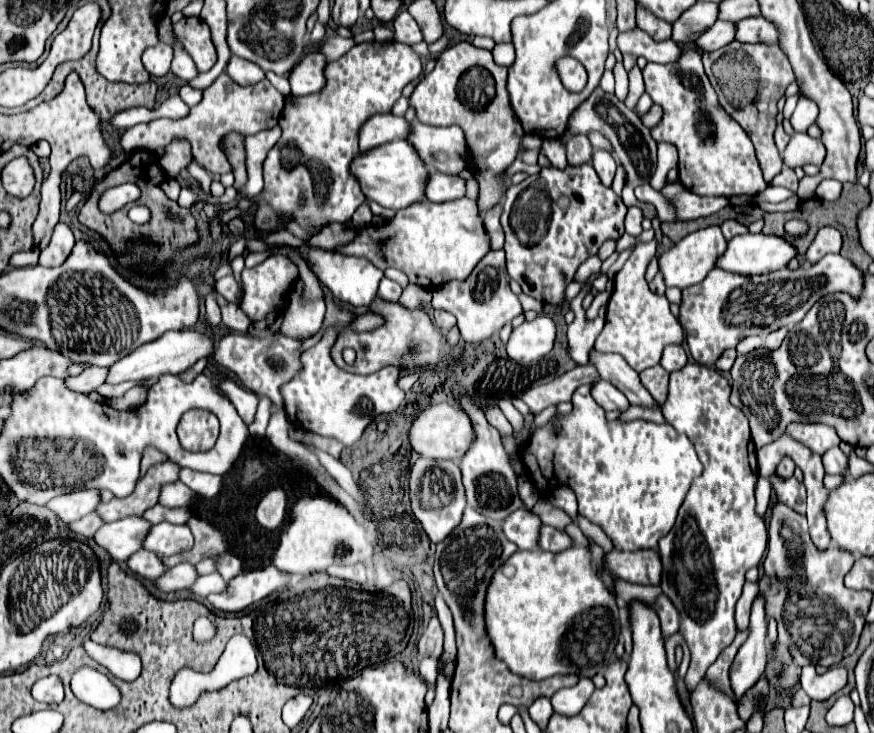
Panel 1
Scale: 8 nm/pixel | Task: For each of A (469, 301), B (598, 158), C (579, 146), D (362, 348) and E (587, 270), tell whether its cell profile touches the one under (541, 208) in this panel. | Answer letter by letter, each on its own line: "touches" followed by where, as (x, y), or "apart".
A: touches (505, 264)
B: touches (598, 176)
C: touches (579, 164)
D: apart
E: touches (581, 264)

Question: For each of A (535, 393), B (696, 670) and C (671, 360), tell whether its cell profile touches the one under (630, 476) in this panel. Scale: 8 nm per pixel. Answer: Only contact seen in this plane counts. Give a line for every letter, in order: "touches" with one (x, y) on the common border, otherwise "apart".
A: touches (578, 387)
B: touches (690, 483)
C: apart

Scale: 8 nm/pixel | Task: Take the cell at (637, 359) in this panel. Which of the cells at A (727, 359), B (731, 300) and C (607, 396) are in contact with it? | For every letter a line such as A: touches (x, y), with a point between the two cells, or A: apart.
A: apart
B: touches (682, 328)
C: apart

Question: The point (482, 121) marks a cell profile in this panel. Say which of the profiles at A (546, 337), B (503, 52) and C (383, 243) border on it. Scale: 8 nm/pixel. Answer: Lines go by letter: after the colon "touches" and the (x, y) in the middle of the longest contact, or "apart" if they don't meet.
A: apart
B: touches (497, 62)
C: touches (478, 207)

